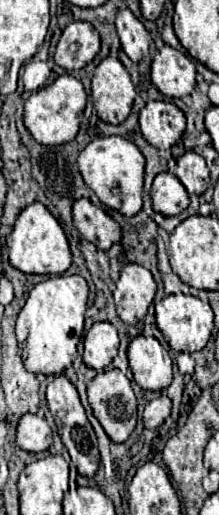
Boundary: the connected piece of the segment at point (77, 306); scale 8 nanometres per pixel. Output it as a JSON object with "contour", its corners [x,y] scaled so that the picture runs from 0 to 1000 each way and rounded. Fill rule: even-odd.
{"contour":[[[265,534],[174,550],[73,619],[73,654],[110,713],[155,728],[274,728],[347,697],[347,674],[384,643],[402,553],[365,534]]]}

